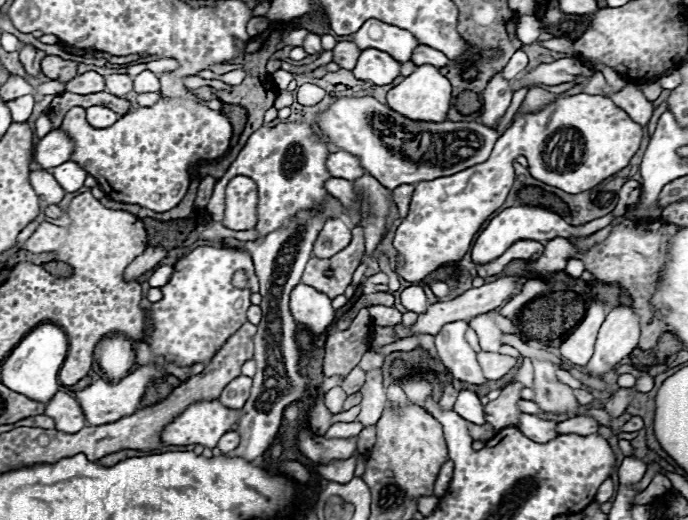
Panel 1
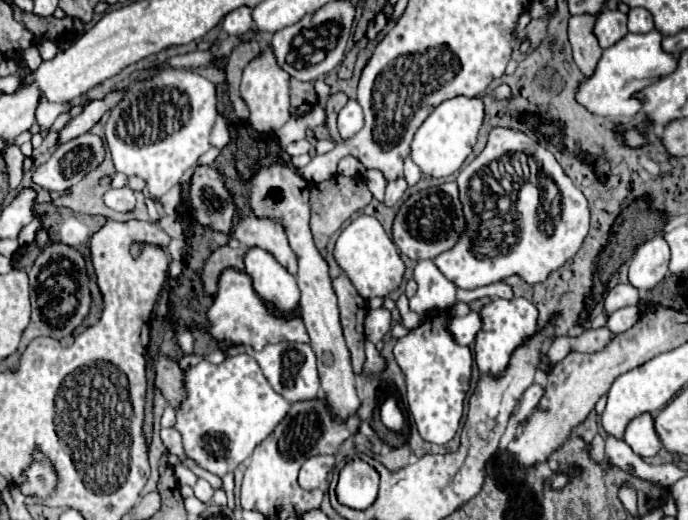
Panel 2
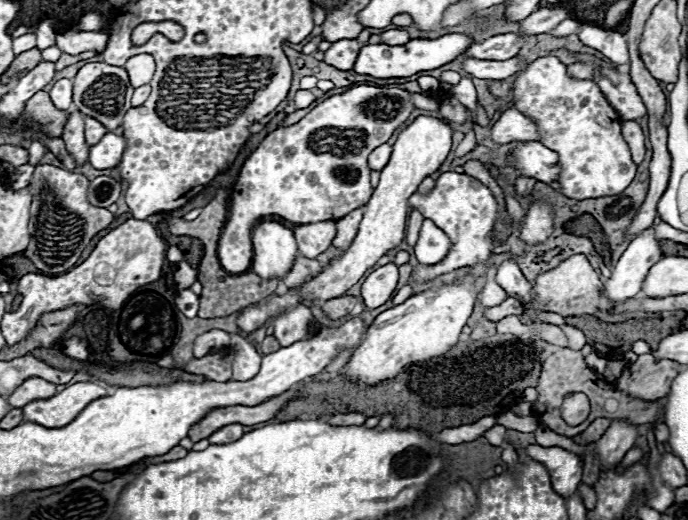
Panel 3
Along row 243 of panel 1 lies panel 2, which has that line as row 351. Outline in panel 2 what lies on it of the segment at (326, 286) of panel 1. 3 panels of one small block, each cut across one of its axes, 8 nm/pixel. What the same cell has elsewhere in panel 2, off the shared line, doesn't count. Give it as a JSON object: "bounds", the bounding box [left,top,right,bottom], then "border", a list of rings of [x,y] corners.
{"bounds":[334,274,368,374],"border":[[[346,274],[334,278],[334,292],[338,296],[340,306],[340,320],[344,328],[344,338],[350,348],[352,368],[356,374],[362,372],[364,366],[364,316],[368,312],[368,302],[358,294],[354,284]]]}

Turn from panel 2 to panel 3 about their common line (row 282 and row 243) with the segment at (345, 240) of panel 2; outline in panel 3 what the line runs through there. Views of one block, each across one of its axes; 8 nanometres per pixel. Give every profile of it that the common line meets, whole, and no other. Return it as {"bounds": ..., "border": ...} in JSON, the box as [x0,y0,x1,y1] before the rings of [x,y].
{"bounds":[236,116,454,332],"border":[[[418,116],[408,128],[404,128],[398,134],[396,142],[392,144],[390,162],[380,172],[380,182],[374,188],[370,202],[366,204],[366,214],[360,222],[358,236],[352,242],[352,246],[342,256],[332,260],[318,276],[314,276],[302,288],[288,290],[286,294],[272,294],[266,300],[244,308],[236,320],[240,332],[258,330],[260,326],[264,326],[264,322],[270,316],[284,312],[286,308],[290,308],[290,304],[300,304],[300,298],[324,304],[330,298],[344,296],[344,292],[350,290],[366,274],[366,270],[376,264],[376,260],[380,256],[384,256],[388,250],[400,246],[400,242],[404,240],[406,220],[408,220],[408,210],[410,210],[408,198],[416,192],[416,188],[420,186],[420,182],[426,176],[430,176],[432,172],[436,172],[442,166],[442,162],[446,160],[450,146],[452,146],[452,134],[454,134],[454,130],[450,128],[450,124],[436,116]]]}

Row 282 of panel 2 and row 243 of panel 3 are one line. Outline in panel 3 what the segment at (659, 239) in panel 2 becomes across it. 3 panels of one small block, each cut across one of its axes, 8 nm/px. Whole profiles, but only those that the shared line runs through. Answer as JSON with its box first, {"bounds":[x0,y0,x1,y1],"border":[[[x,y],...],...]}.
{"bounds":[604,226,662,304],"border":[[[654,226],[634,238],[624,250],[618,264],[612,268],[610,278],[604,282],[604,294],[610,302],[618,304],[634,298],[640,292],[642,280],[650,266],[662,258],[658,240],[654,238]]]}

